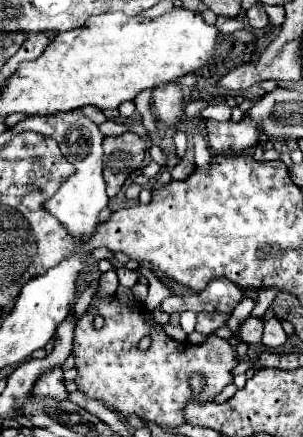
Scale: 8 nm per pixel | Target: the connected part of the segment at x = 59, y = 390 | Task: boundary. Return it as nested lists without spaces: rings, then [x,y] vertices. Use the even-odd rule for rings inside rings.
[[[53,368],[47,374],[43,374],[37,380],[37,384],[33,388],[33,394],[35,396],[51,396],[55,400],[67,400],[69,392],[67,392],[67,388],[63,384],[63,372],[61,372],[61,368]]]

